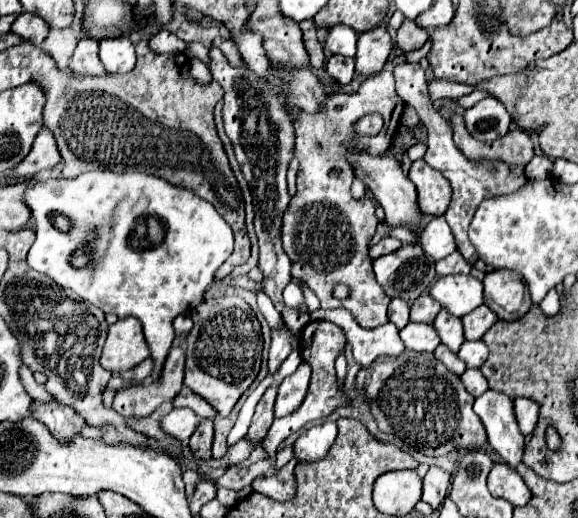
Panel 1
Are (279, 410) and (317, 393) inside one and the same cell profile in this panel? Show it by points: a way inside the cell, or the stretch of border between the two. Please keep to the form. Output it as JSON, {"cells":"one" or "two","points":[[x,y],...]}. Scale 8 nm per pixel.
{"cells":"two","points":[[275,418],[291,414],[304,401],[312,373],[311,366],[308,362],[304,361]]}

